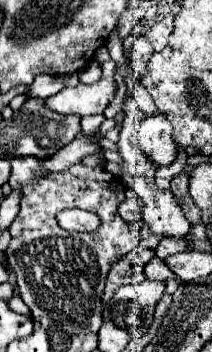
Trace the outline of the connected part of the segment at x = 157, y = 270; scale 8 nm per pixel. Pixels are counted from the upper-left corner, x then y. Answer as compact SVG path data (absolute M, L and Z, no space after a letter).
M153 258L149 264L147 264L147 278L153 278L153 280L179 280L165 262L161 262L159 258Z

